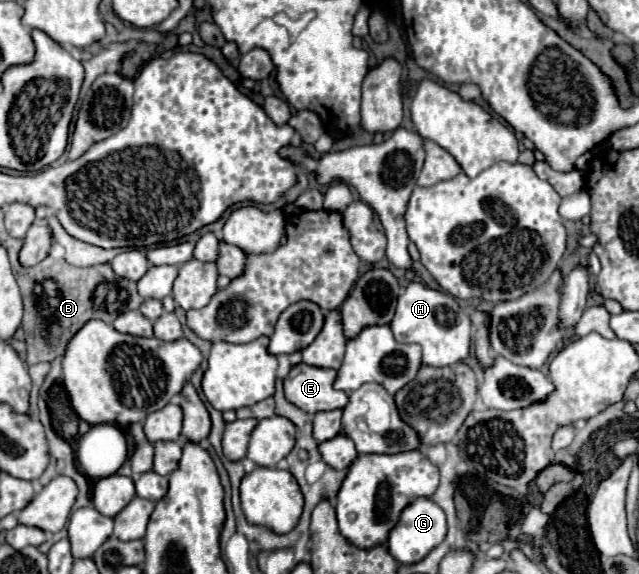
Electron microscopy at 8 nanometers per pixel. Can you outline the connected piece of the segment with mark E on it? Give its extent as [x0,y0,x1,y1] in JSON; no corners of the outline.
[283,363,349,413]

